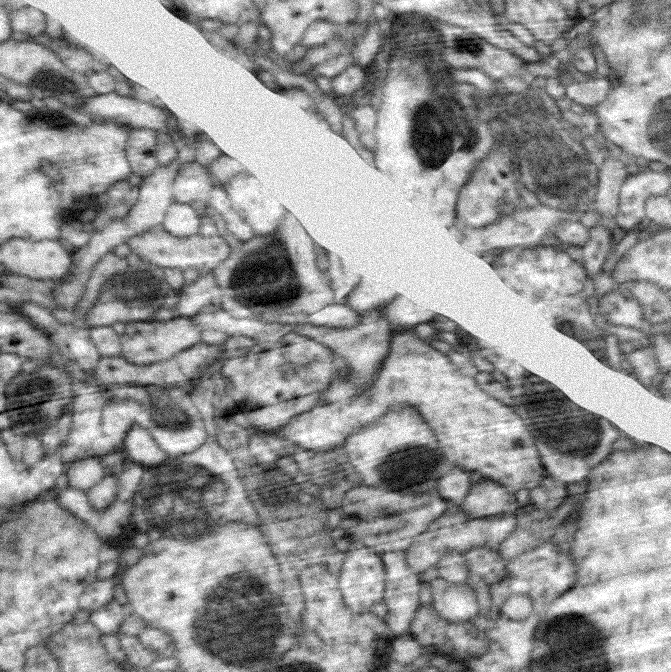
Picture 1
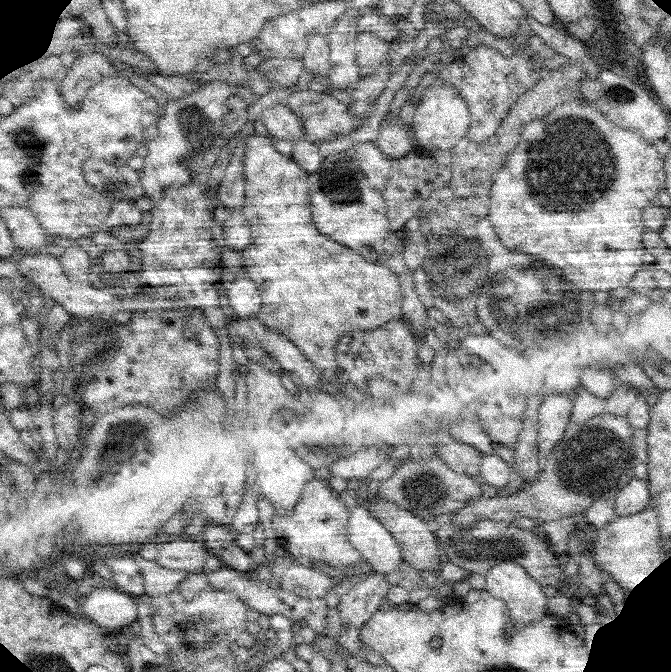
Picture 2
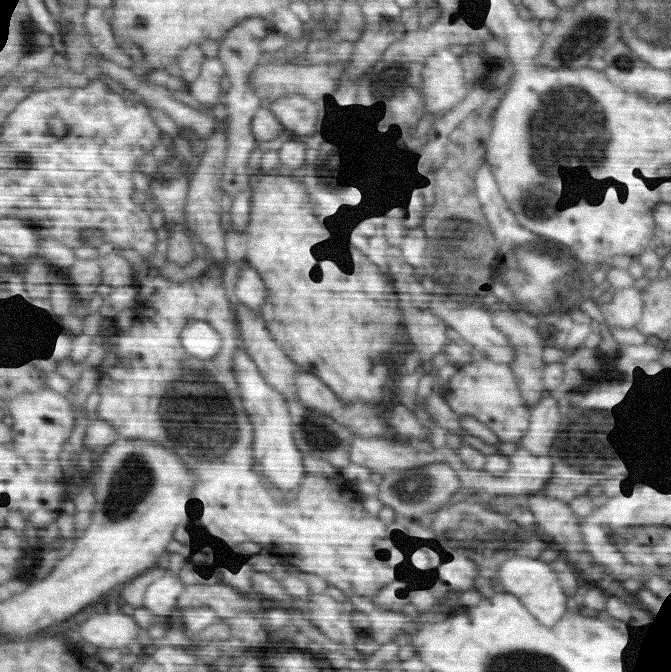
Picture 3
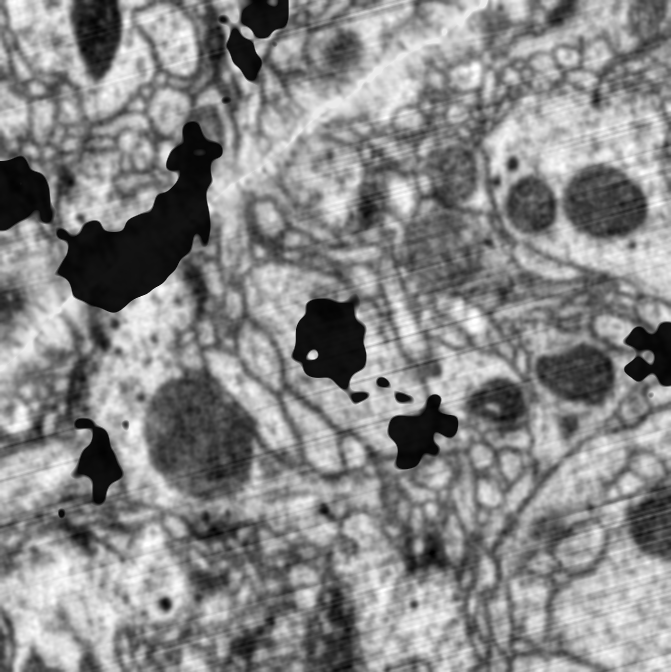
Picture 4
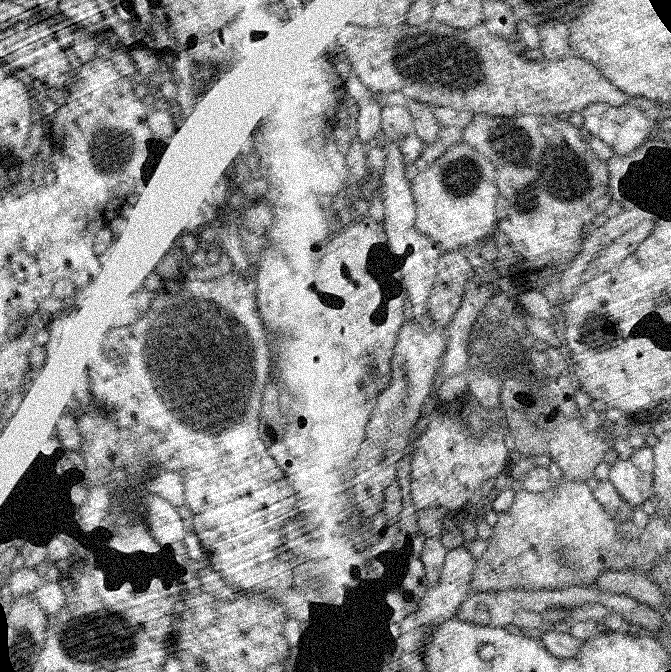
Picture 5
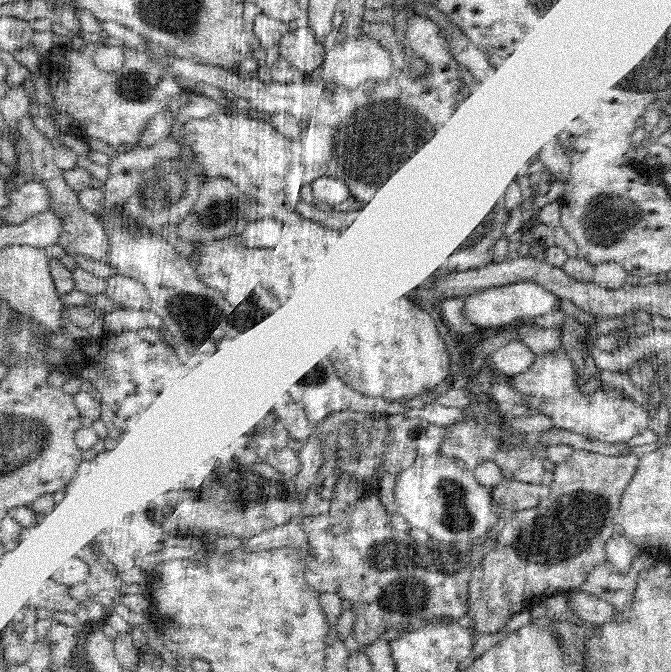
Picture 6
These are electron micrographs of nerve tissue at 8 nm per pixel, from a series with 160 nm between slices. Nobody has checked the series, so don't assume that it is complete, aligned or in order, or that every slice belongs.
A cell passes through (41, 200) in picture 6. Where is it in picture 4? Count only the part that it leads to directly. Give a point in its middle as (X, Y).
(170, 108)

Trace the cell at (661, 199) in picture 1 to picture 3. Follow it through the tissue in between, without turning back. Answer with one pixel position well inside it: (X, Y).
(17, 240)

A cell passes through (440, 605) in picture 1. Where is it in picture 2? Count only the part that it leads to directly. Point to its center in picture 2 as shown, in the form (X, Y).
(371, 50)

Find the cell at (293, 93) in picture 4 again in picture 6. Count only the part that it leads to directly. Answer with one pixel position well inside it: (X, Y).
(23, 278)

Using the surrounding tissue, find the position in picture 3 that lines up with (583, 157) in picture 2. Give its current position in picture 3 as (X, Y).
(576, 129)

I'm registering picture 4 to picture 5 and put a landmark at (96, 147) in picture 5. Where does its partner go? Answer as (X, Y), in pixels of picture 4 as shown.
(244, 625)

